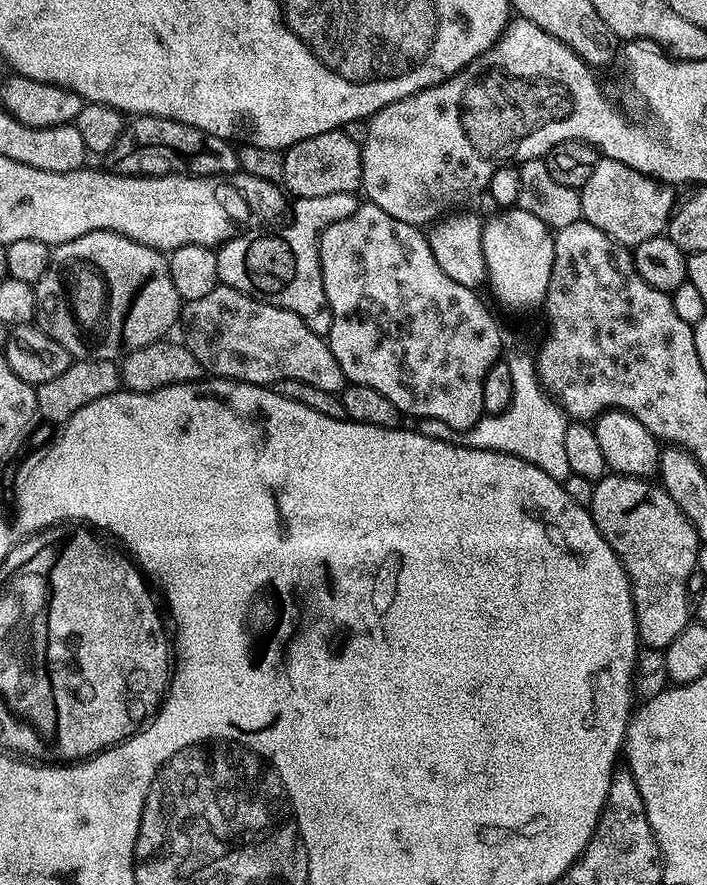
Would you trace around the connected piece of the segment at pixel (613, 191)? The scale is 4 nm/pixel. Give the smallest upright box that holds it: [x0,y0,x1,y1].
[579,159,674,246]

